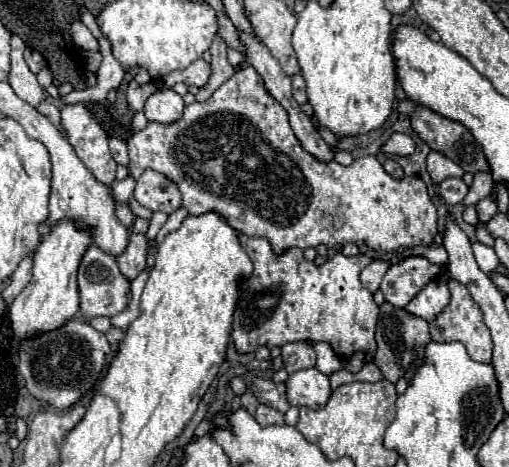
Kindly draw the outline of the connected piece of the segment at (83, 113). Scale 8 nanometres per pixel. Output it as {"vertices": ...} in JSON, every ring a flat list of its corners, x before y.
{"vertices":[[66,104,60,110,60,126,84,166,98,182,110,186,114,182,116,162,108,148,108,134,95,121,86,104]]}

